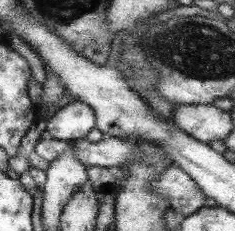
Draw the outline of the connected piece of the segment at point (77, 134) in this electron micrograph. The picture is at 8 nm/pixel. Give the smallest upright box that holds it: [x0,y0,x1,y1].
[47,101,96,141]

